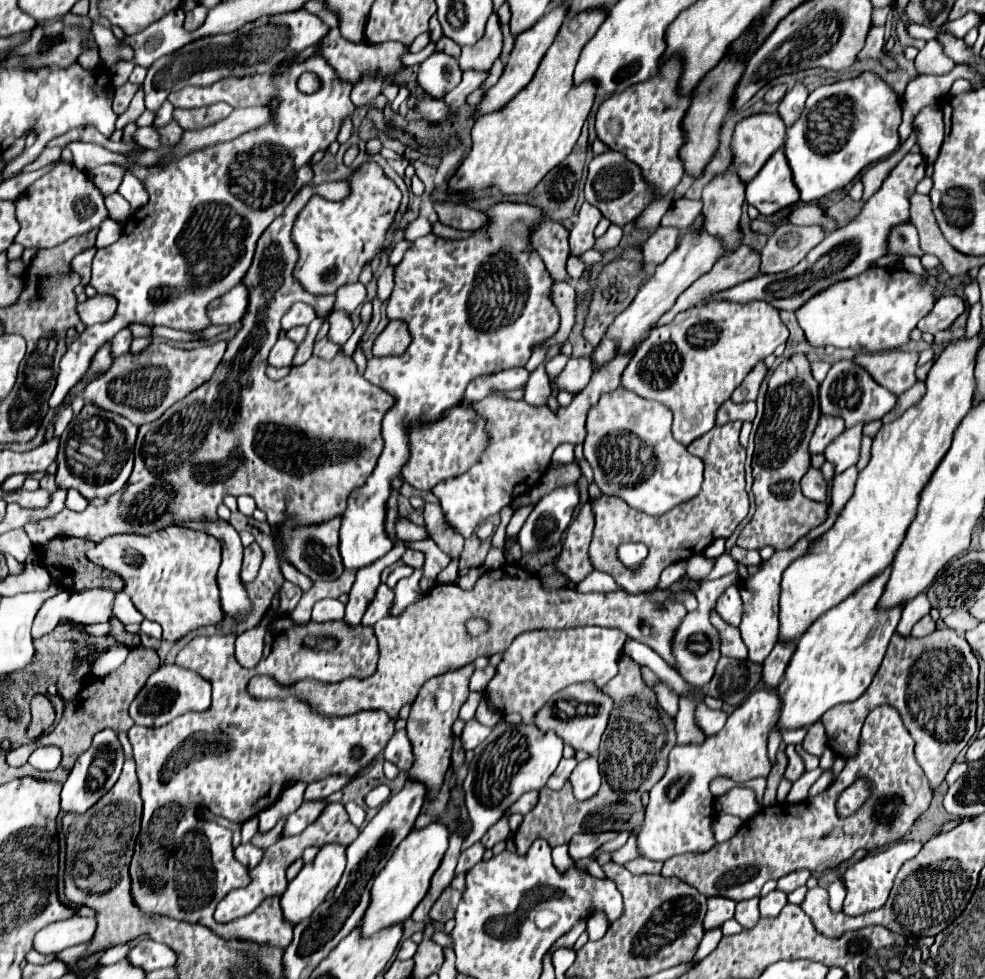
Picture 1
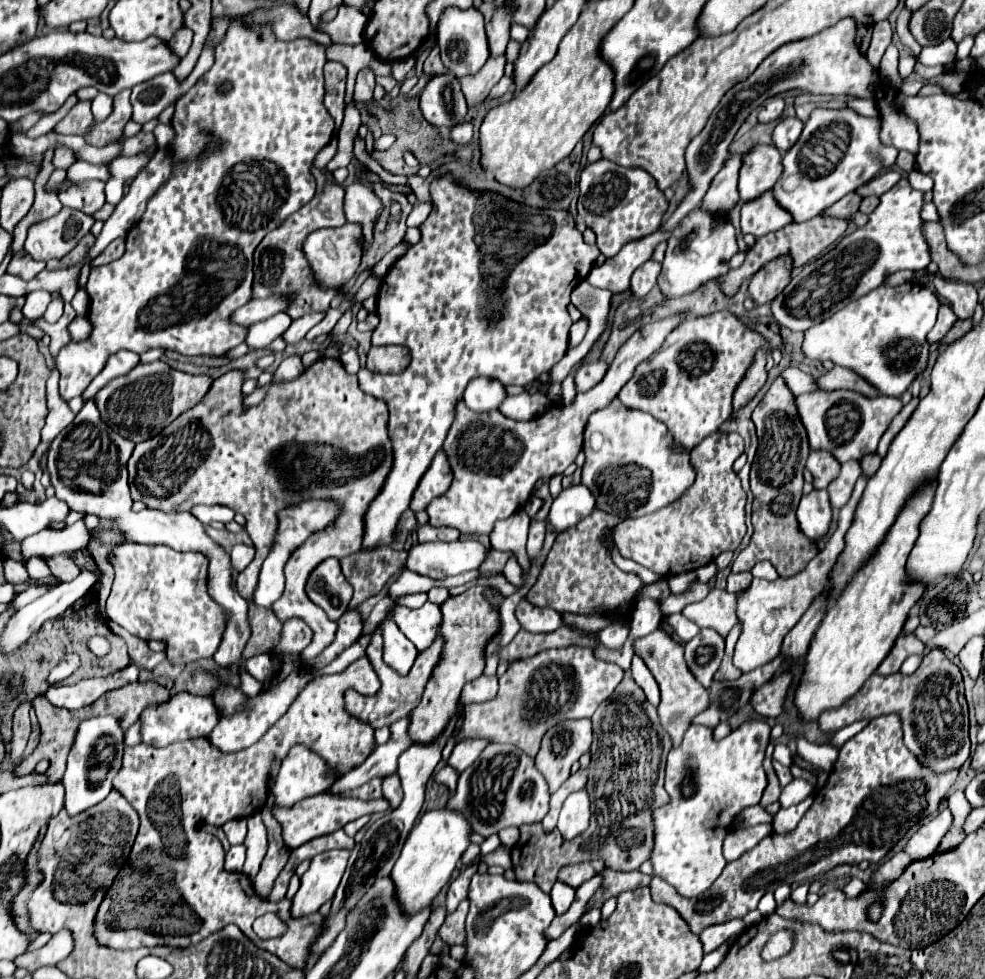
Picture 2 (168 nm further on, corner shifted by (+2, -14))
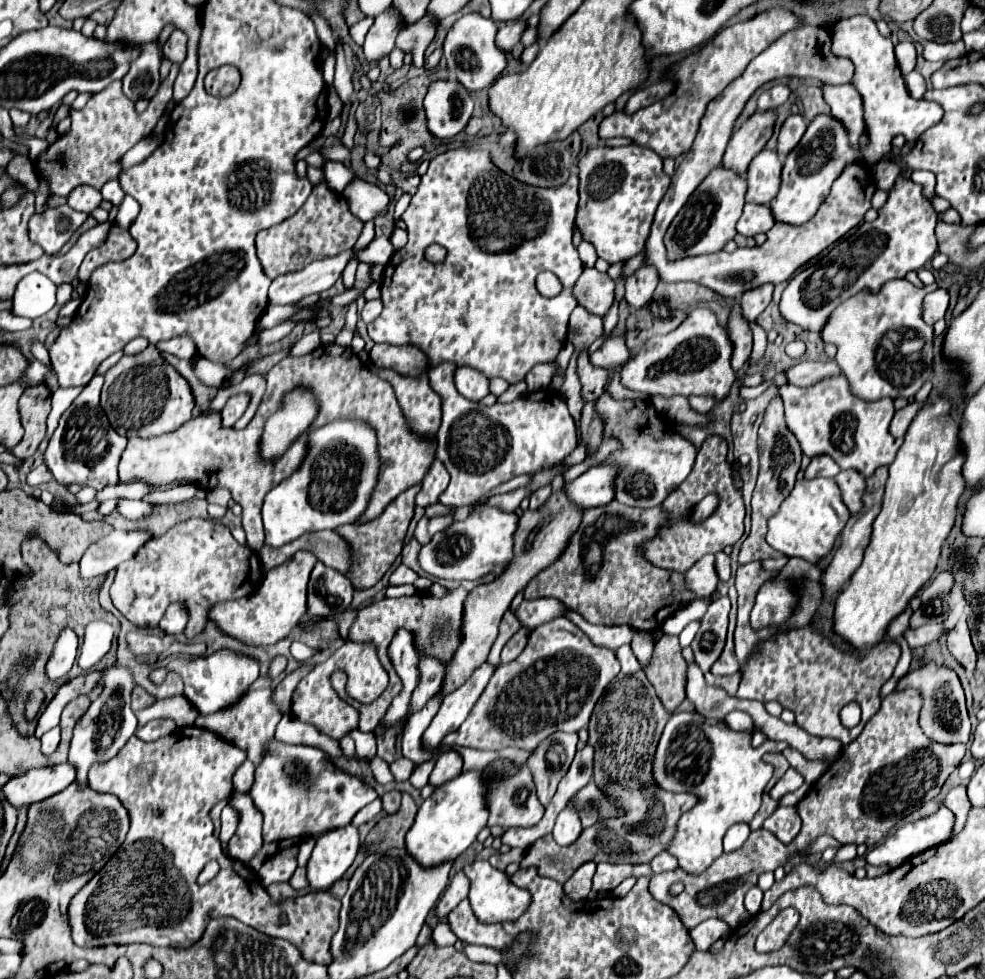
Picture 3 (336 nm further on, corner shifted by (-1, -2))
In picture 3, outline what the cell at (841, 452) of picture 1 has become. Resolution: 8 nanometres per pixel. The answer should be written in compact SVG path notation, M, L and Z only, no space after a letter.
M843 470L835 476L835 482L841 488L843 502L851 510L851 514L857 514L863 508L863 492L865 492L865 478L861 478L855 470Z

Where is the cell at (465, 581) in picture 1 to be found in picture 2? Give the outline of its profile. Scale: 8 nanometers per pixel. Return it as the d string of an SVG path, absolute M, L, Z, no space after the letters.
M470 586L466 592L448 598L440 610L444 616L442 622L442 636L444 636L444 654L440 666L436 666L426 692L422 696L422 702L412 710L412 726L408 728L408 734L412 734L412 742L432 742L444 726L456 716L460 692L464 684L476 680L484 670L484 646L492 638L492 634L498 632L498 618L496 608L488 604L482 596L482 586Z

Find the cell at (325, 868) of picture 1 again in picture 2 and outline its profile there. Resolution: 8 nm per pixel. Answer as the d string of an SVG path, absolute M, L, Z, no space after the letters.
M328 850L312 858L310 868L302 874L302 886L292 898L292 916L316 914L322 904L334 898L334 892L346 870L350 852L348 850Z

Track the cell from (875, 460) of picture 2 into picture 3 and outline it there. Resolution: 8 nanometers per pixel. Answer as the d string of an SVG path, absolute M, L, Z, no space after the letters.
M887 466L875 470L875 474L871 478L867 478L867 490L865 490L865 496L863 496L865 506L863 506L863 510L859 514L855 514L855 516L849 518L849 522L843 528L843 534L841 534L841 546L835 550L833 562L829 564L829 568L823 574L823 594L825 596L837 594L851 580L851 574L859 568L859 564L863 560L863 552L865 552L865 548L869 544L869 538L871 538L871 524L877 518L877 514L881 512L885 482L887 482Z

